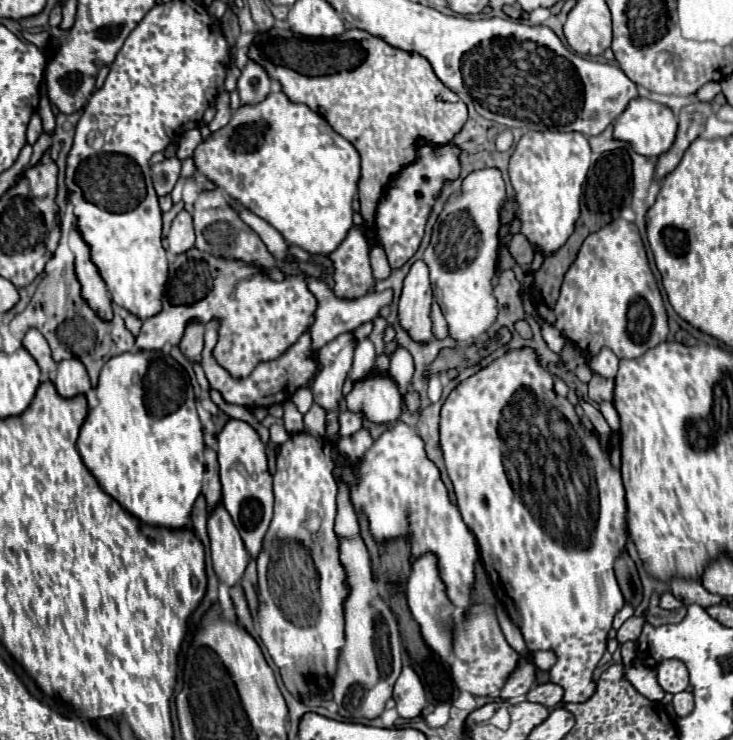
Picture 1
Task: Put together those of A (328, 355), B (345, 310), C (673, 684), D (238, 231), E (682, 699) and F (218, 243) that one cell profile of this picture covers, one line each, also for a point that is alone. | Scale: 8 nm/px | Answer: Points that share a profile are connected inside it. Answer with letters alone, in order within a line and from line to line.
A
B
C
D F
E

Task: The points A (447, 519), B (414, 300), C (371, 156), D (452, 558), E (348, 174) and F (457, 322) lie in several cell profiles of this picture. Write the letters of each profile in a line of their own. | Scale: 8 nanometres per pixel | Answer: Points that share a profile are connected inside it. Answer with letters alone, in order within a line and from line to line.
A D
B
C
E
F

